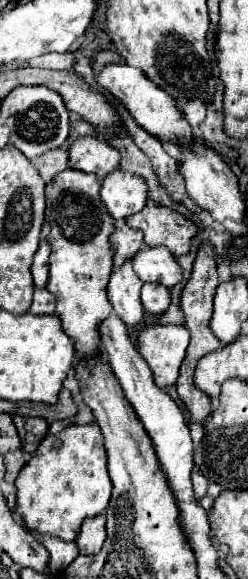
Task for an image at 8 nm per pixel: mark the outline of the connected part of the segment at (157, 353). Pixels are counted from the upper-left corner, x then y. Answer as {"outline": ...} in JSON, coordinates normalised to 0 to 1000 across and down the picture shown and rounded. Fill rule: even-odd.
{"outline":[[[613,561],[556,575],[556,610],[597,627],[637,668],[669,672],[710,661],[758,589],[766,575],[742,561]]]}

